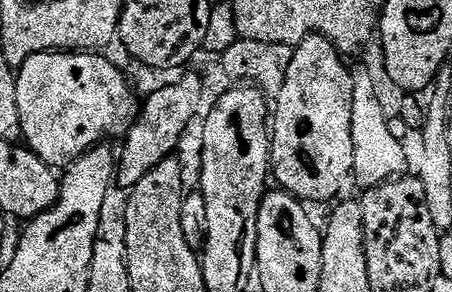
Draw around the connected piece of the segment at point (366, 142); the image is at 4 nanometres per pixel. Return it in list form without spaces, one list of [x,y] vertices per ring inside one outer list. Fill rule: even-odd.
[[[368,68],[351,69],[354,82],[354,102],[352,103],[352,137],[354,138],[354,166],[352,176],[361,184],[361,189],[377,188],[388,180],[395,180],[407,173],[408,156],[400,145],[398,137],[388,125],[388,116],[384,113],[384,104],[380,101],[380,92],[376,89],[376,80]]]

